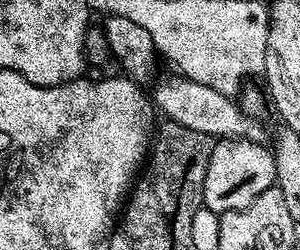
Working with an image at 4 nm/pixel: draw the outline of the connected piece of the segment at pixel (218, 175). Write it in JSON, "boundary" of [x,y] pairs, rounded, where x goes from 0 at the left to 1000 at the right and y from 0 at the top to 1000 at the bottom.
{"boundary":[[[730,552],[717,560],[710,616],[697,632],[697,680],[683,680],[673,828],[733,852],[803,840],[873,776],[920,748],[917,616],[900,588],[860,576],[850,552]]]}

